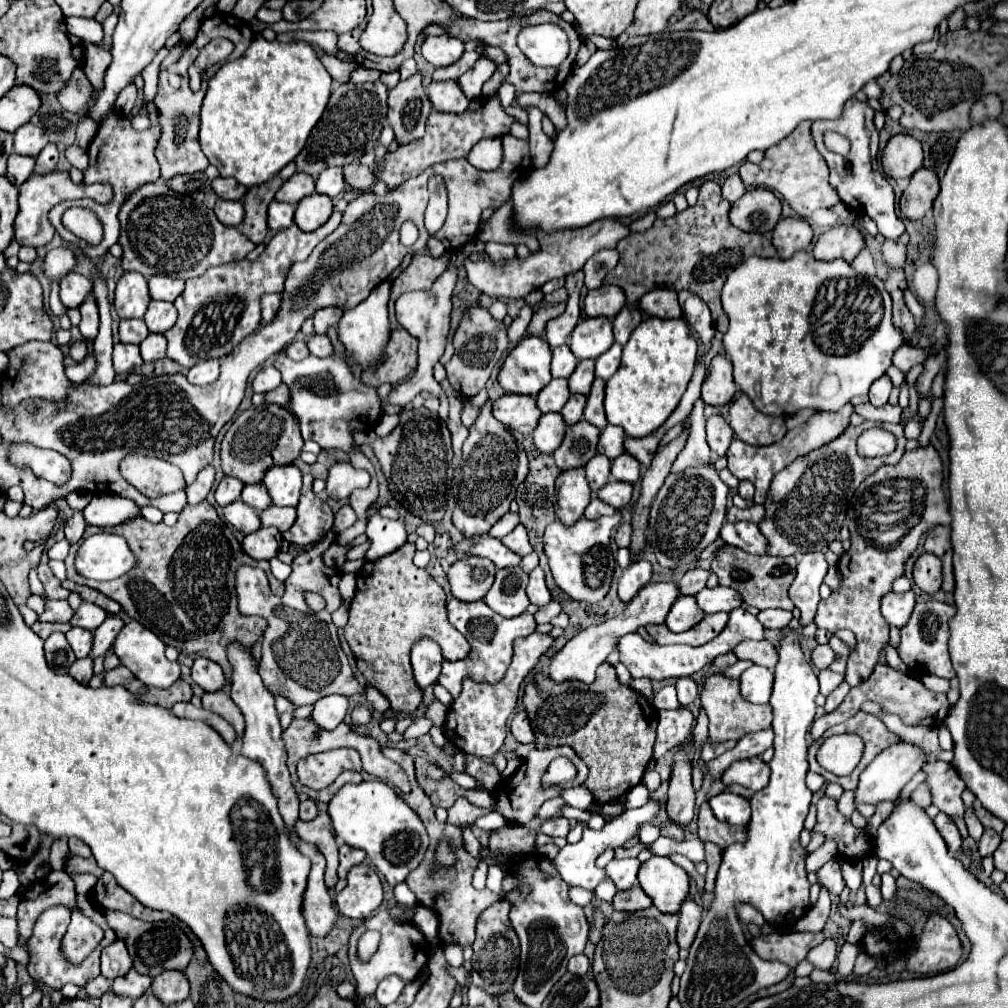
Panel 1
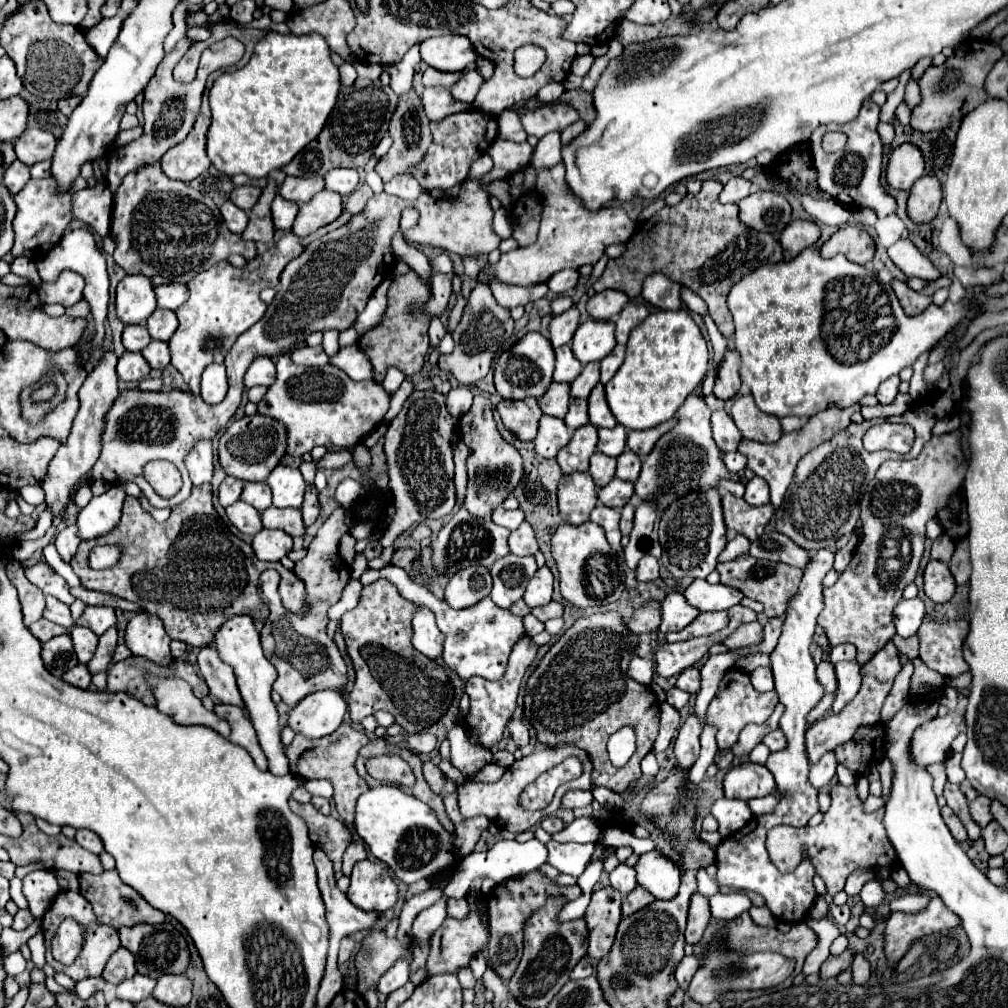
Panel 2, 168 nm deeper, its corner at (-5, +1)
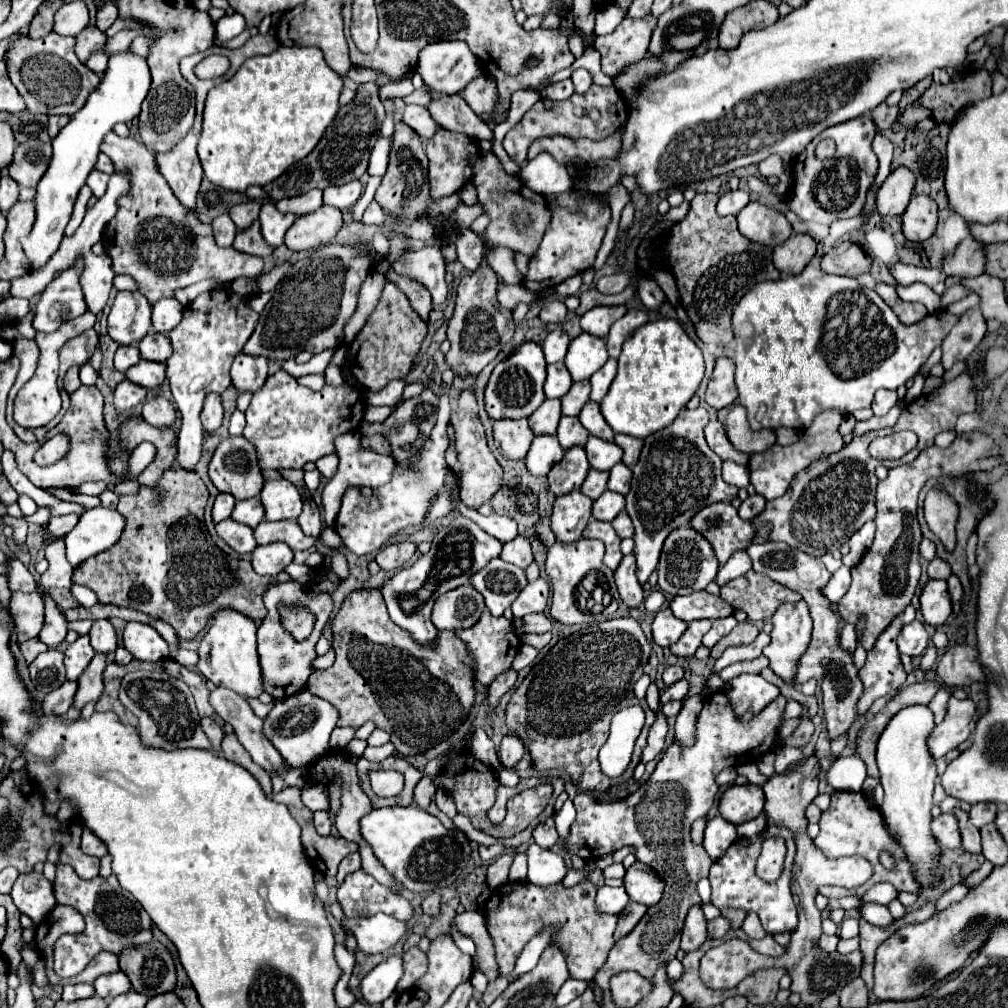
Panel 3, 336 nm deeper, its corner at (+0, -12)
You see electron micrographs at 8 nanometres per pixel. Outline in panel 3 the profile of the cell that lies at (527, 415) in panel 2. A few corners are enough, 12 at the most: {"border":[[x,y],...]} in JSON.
{"border":[[528,420],[494,422],[506,460],[522,460],[532,444]]}

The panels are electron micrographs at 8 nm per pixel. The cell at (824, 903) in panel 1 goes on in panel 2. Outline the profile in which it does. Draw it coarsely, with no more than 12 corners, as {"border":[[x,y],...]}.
{"border":[[831,789],[817,827],[775,827],[767,851],[789,873],[807,857],[827,893],[857,869],[897,867],[885,808]]}

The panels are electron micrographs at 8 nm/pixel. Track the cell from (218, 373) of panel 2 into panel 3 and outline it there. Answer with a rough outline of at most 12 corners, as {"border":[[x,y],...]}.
{"border":[[212,394],[204,402],[202,426],[216,432],[222,424],[220,396]]}

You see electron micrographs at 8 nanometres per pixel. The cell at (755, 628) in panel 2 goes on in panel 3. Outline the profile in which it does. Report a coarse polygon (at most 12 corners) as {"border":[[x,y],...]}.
{"border":[[740,622],[712,648],[720,658],[724,648],[754,642],[758,628]]}

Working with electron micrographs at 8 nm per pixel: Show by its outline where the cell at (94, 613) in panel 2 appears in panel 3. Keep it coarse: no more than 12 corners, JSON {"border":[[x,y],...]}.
{"border":[[94,622],[88,636],[96,652],[112,656],[118,648],[114,626]]}

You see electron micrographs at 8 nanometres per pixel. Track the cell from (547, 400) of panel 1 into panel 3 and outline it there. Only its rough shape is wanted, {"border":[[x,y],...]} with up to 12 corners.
{"border":[[544,400],[528,418],[534,434],[554,436],[560,400]]}

